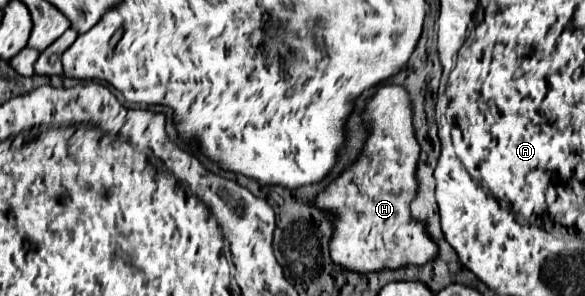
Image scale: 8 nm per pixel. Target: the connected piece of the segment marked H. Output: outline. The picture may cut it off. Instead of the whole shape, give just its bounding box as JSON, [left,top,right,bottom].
[313,84,439,276]

